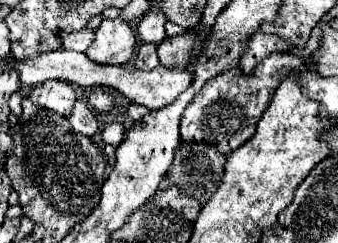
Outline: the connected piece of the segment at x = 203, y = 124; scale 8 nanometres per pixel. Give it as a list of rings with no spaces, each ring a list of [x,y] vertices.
[[[276,53],[258,63],[252,75],[244,75],[240,69],[232,69],[210,79],[182,115],[182,139],[188,143],[216,143],[218,149],[226,155],[238,149],[256,131],[258,119],[266,111],[266,105],[274,89],[280,85],[280,79],[288,75],[290,65],[300,65],[300,59],[290,53]]]

